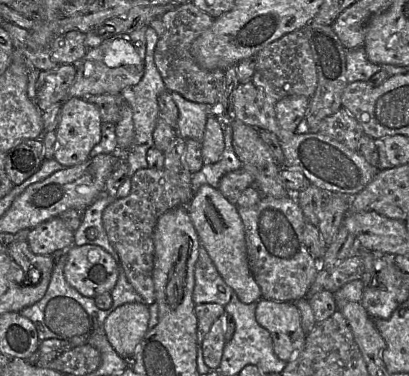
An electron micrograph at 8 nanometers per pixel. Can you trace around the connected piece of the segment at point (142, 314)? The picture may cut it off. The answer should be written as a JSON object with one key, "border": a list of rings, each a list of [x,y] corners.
{"border":[[[144,302],[123,304],[104,321],[109,343],[123,358],[132,360],[136,349],[148,332],[149,307]]]}

